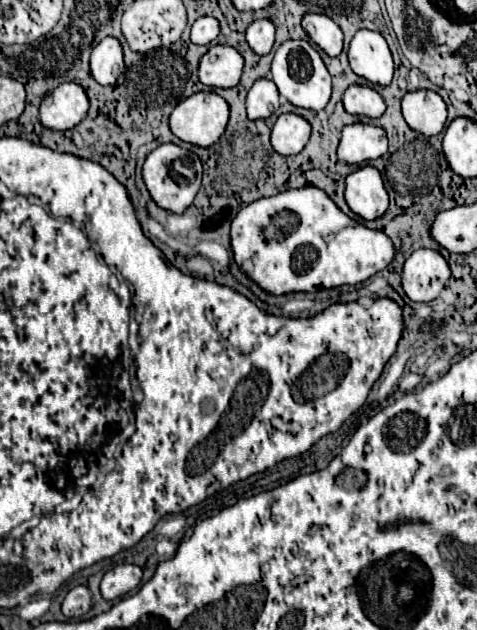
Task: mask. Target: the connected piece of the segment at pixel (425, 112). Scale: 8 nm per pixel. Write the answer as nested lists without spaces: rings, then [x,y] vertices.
[[[411,90],[403,96],[403,116],[407,124],[425,134],[439,134],[447,120],[447,106],[443,98],[433,90]]]

